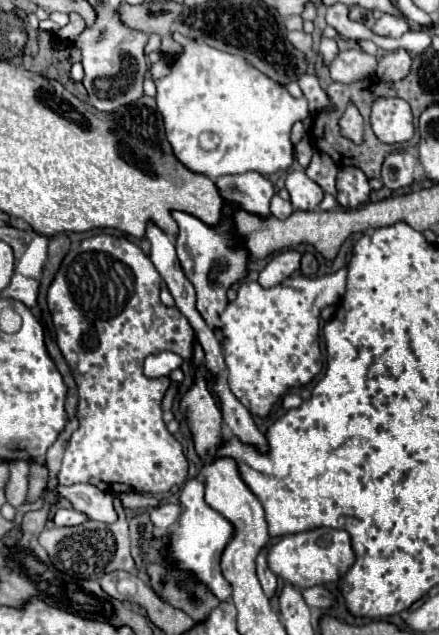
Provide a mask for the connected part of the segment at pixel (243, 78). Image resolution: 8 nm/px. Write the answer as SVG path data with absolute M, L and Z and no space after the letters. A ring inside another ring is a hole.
M174 34L174 40L180 42L184 50L174 60L172 74L156 80L156 102L160 114L164 116L166 138L172 144L174 156L192 172L206 174L210 178L244 172L258 172L266 176L278 170L288 170L294 162L294 144L290 140L292 126L296 120L306 120L306 116L310 116L306 98L294 98L282 84L250 66L244 58L216 50L208 44L200 44L180 34ZM202 134L220 138L218 146L214 150L204 150L200 142Z

